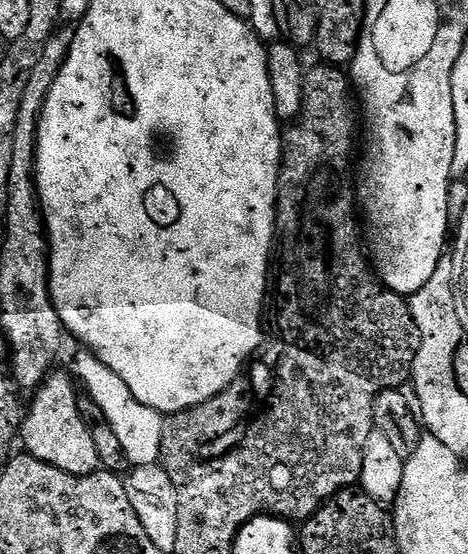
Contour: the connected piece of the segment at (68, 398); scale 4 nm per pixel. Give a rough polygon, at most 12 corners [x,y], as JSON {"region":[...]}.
{"region":[[52,371],[30,397],[26,455],[65,474],[100,471],[76,381]]}

